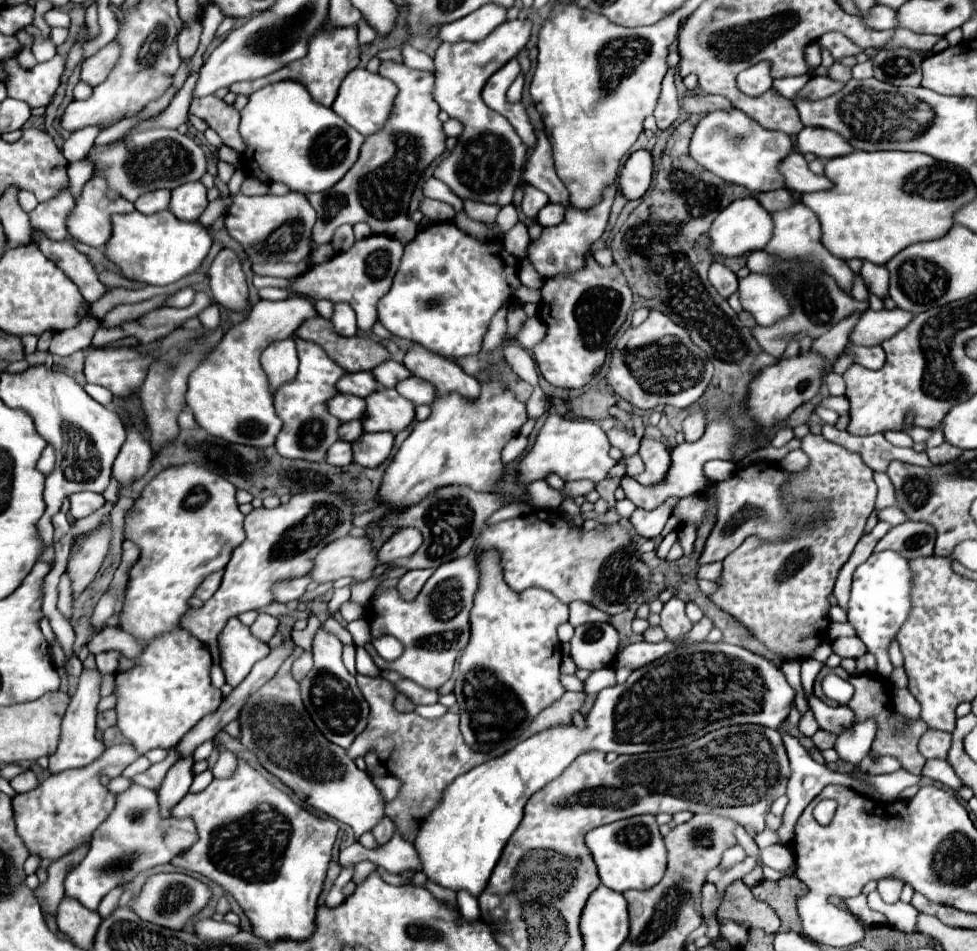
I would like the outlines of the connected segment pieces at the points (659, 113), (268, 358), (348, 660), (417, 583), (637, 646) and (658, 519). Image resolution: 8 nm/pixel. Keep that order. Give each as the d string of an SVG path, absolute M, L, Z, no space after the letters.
M668 69L664 81L662 81L662 93L654 111L658 129L668 129L682 113L680 103L678 103L678 95L676 95L676 87L674 87L674 69Z
M280 339L272 341L262 353L262 369L268 375L272 391L276 391L282 383L292 381L294 373L298 371L298 357L294 339Z
M344 645L342 651L342 660L349 672L352 675L356 675L356 663L355 663L355 646Z
M422 569L422 571L408 571L406 575L400 577L400 583L398 583L398 593L402 599L406 601L412 601L424 587L424 583L432 577L434 569Z
M640 641L640 643L634 643L634 645L628 645L624 647L620 653L618 653L618 663L614 665L616 667L628 667L630 671L636 671L652 661L656 661L658 657L670 653L676 645L672 645L670 641L662 641L662 643L646 643L646 641Z
M670 497L666 499L666 503L662 503L658 509L654 511L644 511L644 509L636 509L630 517L632 525L634 525L634 531L642 537L648 537L648 539L654 539L662 533L668 517L672 515L674 507L678 505L680 497Z

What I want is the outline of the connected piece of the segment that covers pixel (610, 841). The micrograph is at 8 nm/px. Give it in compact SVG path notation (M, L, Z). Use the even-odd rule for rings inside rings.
M636 815L596 827L586 835L586 845L598 865L602 885L620 893L628 889L650 889L666 871L666 847L654 815Z

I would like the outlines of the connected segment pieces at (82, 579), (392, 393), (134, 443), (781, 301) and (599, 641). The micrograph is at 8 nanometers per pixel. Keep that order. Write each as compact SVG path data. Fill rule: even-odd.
M104 523L100 529L92 531L90 537L84 541L82 549L70 557L68 561L68 575L72 579L74 593L82 593L86 585L98 573L98 565L102 565L110 545L110 525Z
M380 389L374 397L368 397L368 413L362 419L364 431L404 431L416 415L416 405L402 397L396 389Z
M132 427L126 429L128 437L114 461L114 479L122 485L130 485L144 477L152 461L150 443Z
M750 273L748 277L740 279L740 303L746 311L750 311L758 325L772 325L790 313L790 305L778 289L774 289L772 279L768 275ZM772 287L772 291L768 289Z
M588 623L576 627L572 637L572 659L578 669L596 671L610 667L618 651L618 631L610 623Z

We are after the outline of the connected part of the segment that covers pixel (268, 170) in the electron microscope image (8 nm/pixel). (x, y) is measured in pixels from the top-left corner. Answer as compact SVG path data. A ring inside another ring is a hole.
M278 81L258 89L240 113L240 135L248 145L246 153L242 153L246 175L262 183L280 181L298 193L316 193L336 185L358 159L364 141L330 107L316 103L298 81Z

